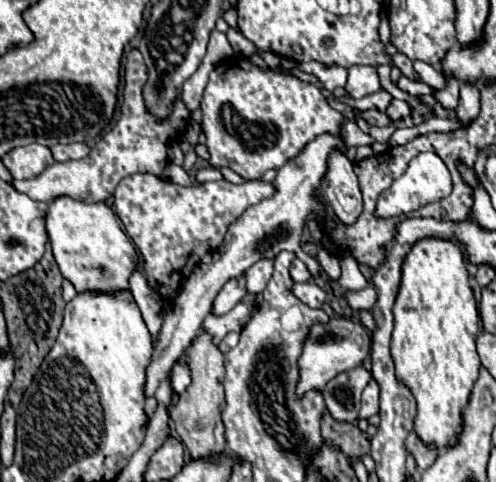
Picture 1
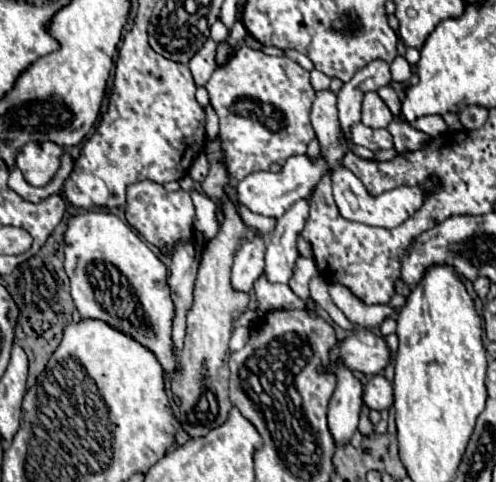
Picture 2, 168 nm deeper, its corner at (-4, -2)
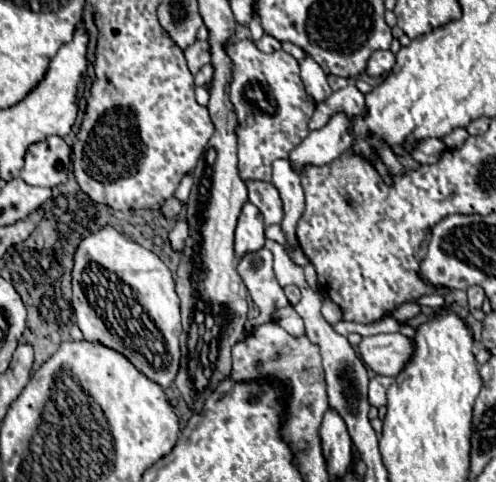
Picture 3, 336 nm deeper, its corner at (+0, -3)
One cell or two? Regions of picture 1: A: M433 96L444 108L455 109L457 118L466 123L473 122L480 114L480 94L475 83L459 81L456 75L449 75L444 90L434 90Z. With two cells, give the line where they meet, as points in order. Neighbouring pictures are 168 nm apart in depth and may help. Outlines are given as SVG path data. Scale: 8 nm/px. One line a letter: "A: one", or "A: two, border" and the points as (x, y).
A: two, border (461, 81), (458, 87), (458, 102), (455, 108)

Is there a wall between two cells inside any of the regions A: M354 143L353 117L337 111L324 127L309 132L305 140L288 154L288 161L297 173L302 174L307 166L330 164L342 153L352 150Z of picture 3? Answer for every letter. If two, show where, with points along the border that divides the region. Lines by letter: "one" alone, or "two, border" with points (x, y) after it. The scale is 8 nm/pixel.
A: one

